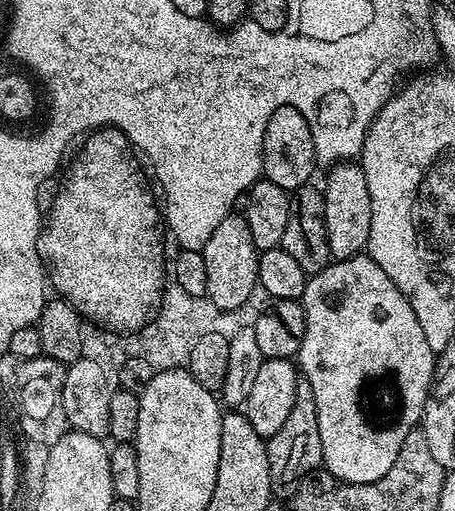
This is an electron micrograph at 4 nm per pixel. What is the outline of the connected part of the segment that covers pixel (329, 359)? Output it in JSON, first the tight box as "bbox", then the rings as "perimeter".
{"bbox":[295,254,435,484],"perimeter":[[[367,254],[352,256],[346,260],[333,260],[323,270],[312,273],[300,301],[305,307],[305,333],[295,360],[299,365],[300,375],[307,382],[311,382],[311,394],[315,394],[315,408],[319,410],[319,442],[324,471],[348,484],[375,482],[383,478],[383,474],[391,470],[395,458],[399,458],[403,438],[407,438],[407,434],[411,434],[411,430],[420,425],[421,415],[425,413],[425,403],[429,397],[429,387],[433,384],[435,354],[431,346],[427,346],[427,338],[419,326],[419,318],[415,318],[415,310],[411,310],[409,299],[401,293],[399,286],[395,286],[395,282],[391,282],[391,278],[387,278],[383,266],[376,264]]]}

